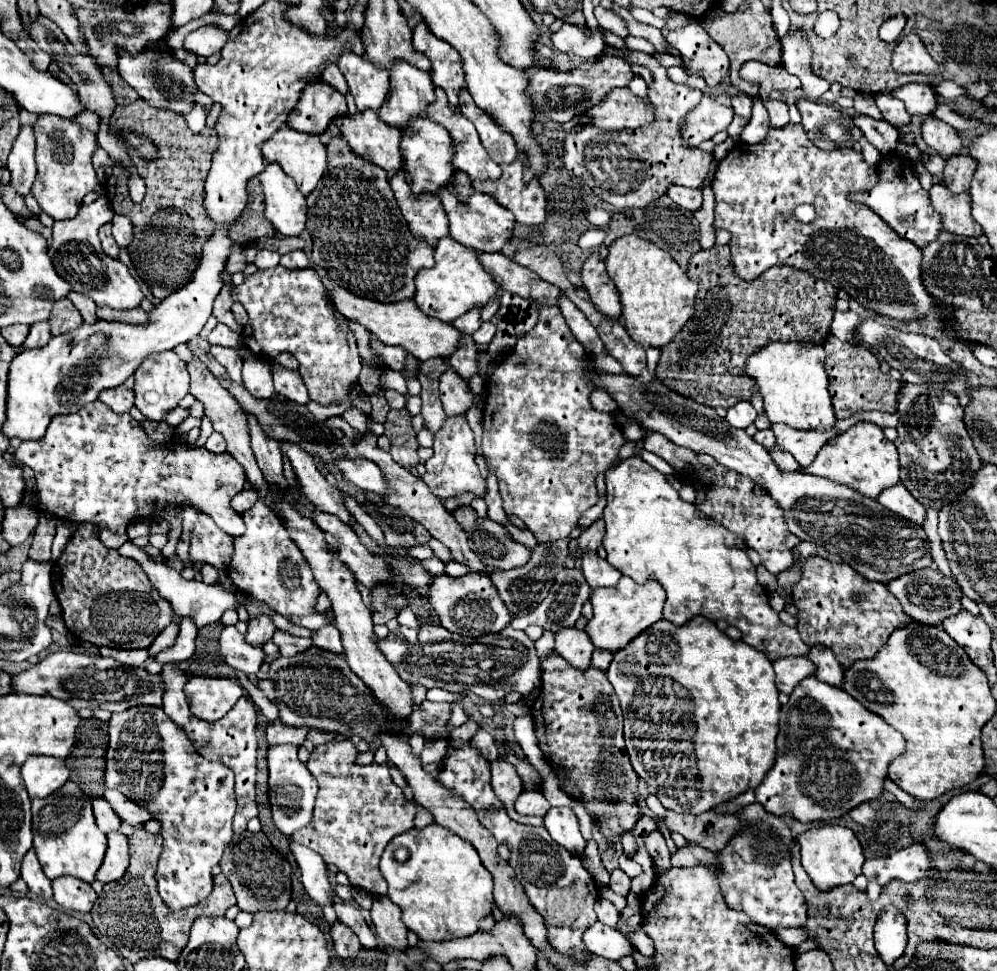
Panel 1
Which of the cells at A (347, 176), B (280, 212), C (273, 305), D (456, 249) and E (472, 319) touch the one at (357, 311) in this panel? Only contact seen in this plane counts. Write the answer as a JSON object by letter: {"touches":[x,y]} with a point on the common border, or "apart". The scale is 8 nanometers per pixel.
{"A":{"touches":[366,297]},"B":"apart","C":{"touches":[333,304]},"D":{"touches":[427,314]},"E":{"touches":[456,328]}}

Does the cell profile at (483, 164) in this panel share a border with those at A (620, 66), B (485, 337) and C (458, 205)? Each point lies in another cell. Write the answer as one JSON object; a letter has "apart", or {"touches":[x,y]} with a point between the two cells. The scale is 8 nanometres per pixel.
{"A":"apart","B":"apart","C":{"touches":[465,173]}}

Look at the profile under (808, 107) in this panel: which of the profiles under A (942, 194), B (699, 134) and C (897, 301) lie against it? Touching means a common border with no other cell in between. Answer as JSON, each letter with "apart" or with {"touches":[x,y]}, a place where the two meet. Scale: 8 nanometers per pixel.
{"A":"apart","B":"apart","C":{"touches":[816,145]}}

